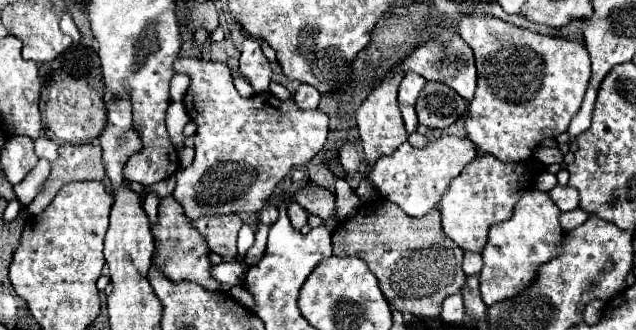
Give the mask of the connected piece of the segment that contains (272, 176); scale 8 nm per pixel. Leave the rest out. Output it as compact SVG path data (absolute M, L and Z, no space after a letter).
M178 58L174 62L174 70L190 76L190 88L184 96L184 104L188 114L192 112L192 120L198 124L196 132L196 156L188 168L180 168L176 172L176 188L174 198L186 210L186 216L198 220L200 216L214 216L214 214L236 214L236 212L260 212L276 184L296 166L308 164L318 152L324 148L327 135L329 118L322 110L300 110L296 102L290 98L282 101L270 92L250 98L242 98L234 84L232 74L226 62L202 60L202 58Z

